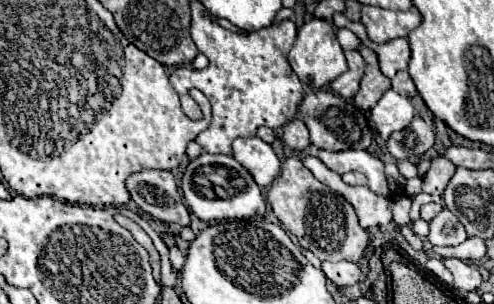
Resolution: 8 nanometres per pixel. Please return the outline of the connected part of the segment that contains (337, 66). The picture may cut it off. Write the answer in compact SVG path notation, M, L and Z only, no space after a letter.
M312 18L310 22L306 22L298 30L298 38L296 38L296 42L294 42L294 46L292 46L292 50L288 52L286 58L288 58L288 64L292 66L294 74L300 78L300 82L310 86L312 90L324 88L334 78L344 74L346 68L348 68L344 52L342 52L340 44L336 42L334 26L328 20L322 20L322 18Z

